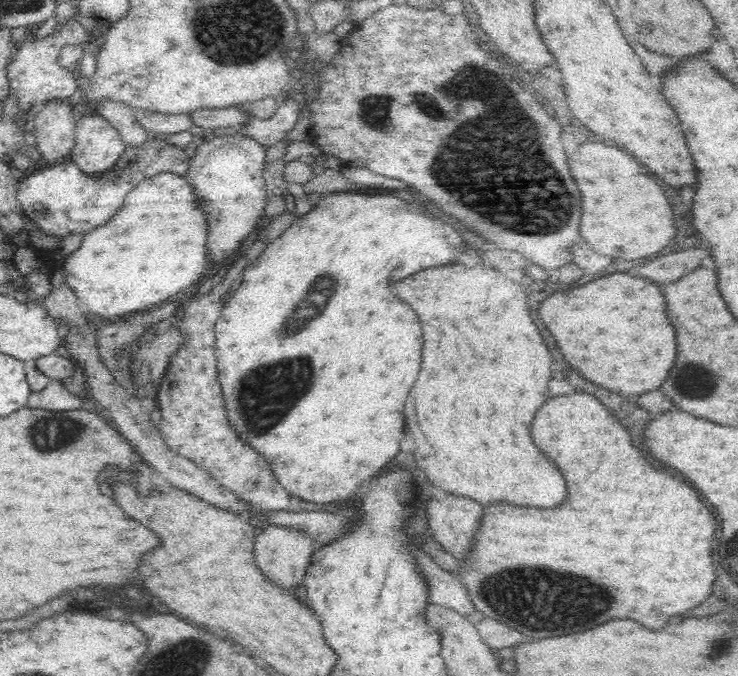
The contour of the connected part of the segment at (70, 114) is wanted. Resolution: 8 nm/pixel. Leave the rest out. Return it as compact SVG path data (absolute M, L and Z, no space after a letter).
M52 99L33 111L28 118L35 135L36 149L45 165L68 158L76 140L73 106L66 99Z

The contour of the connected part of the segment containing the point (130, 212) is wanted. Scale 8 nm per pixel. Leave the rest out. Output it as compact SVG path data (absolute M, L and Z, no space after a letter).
M162 172L162 174L156 174L152 178L144 178L142 182L139 182L134 186L134 190L131 190L127 195L125 202L123 203L120 211L107 222L105 226L97 227L95 230L88 232L84 235L81 245L77 250L73 250L68 254L66 260L60 272L64 272L64 281L66 285L76 293L79 302L86 304L90 313L94 313L102 318L111 319L129 312L143 311L148 309L148 306L152 304L158 304L162 300L166 300L168 296L174 296L178 292L182 292L182 288L188 288L192 284L196 284L210 268L210 262L208 262L208 218L206 218L206 212L200 208L200 202L196 198L194 193L194 187L188 183L186 176L178 176L171 172Z

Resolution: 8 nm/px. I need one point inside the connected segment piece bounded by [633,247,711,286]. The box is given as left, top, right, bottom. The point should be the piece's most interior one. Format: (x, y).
(661, 269)

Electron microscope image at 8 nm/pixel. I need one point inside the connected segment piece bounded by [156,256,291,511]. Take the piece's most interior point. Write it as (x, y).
(194, 423)

